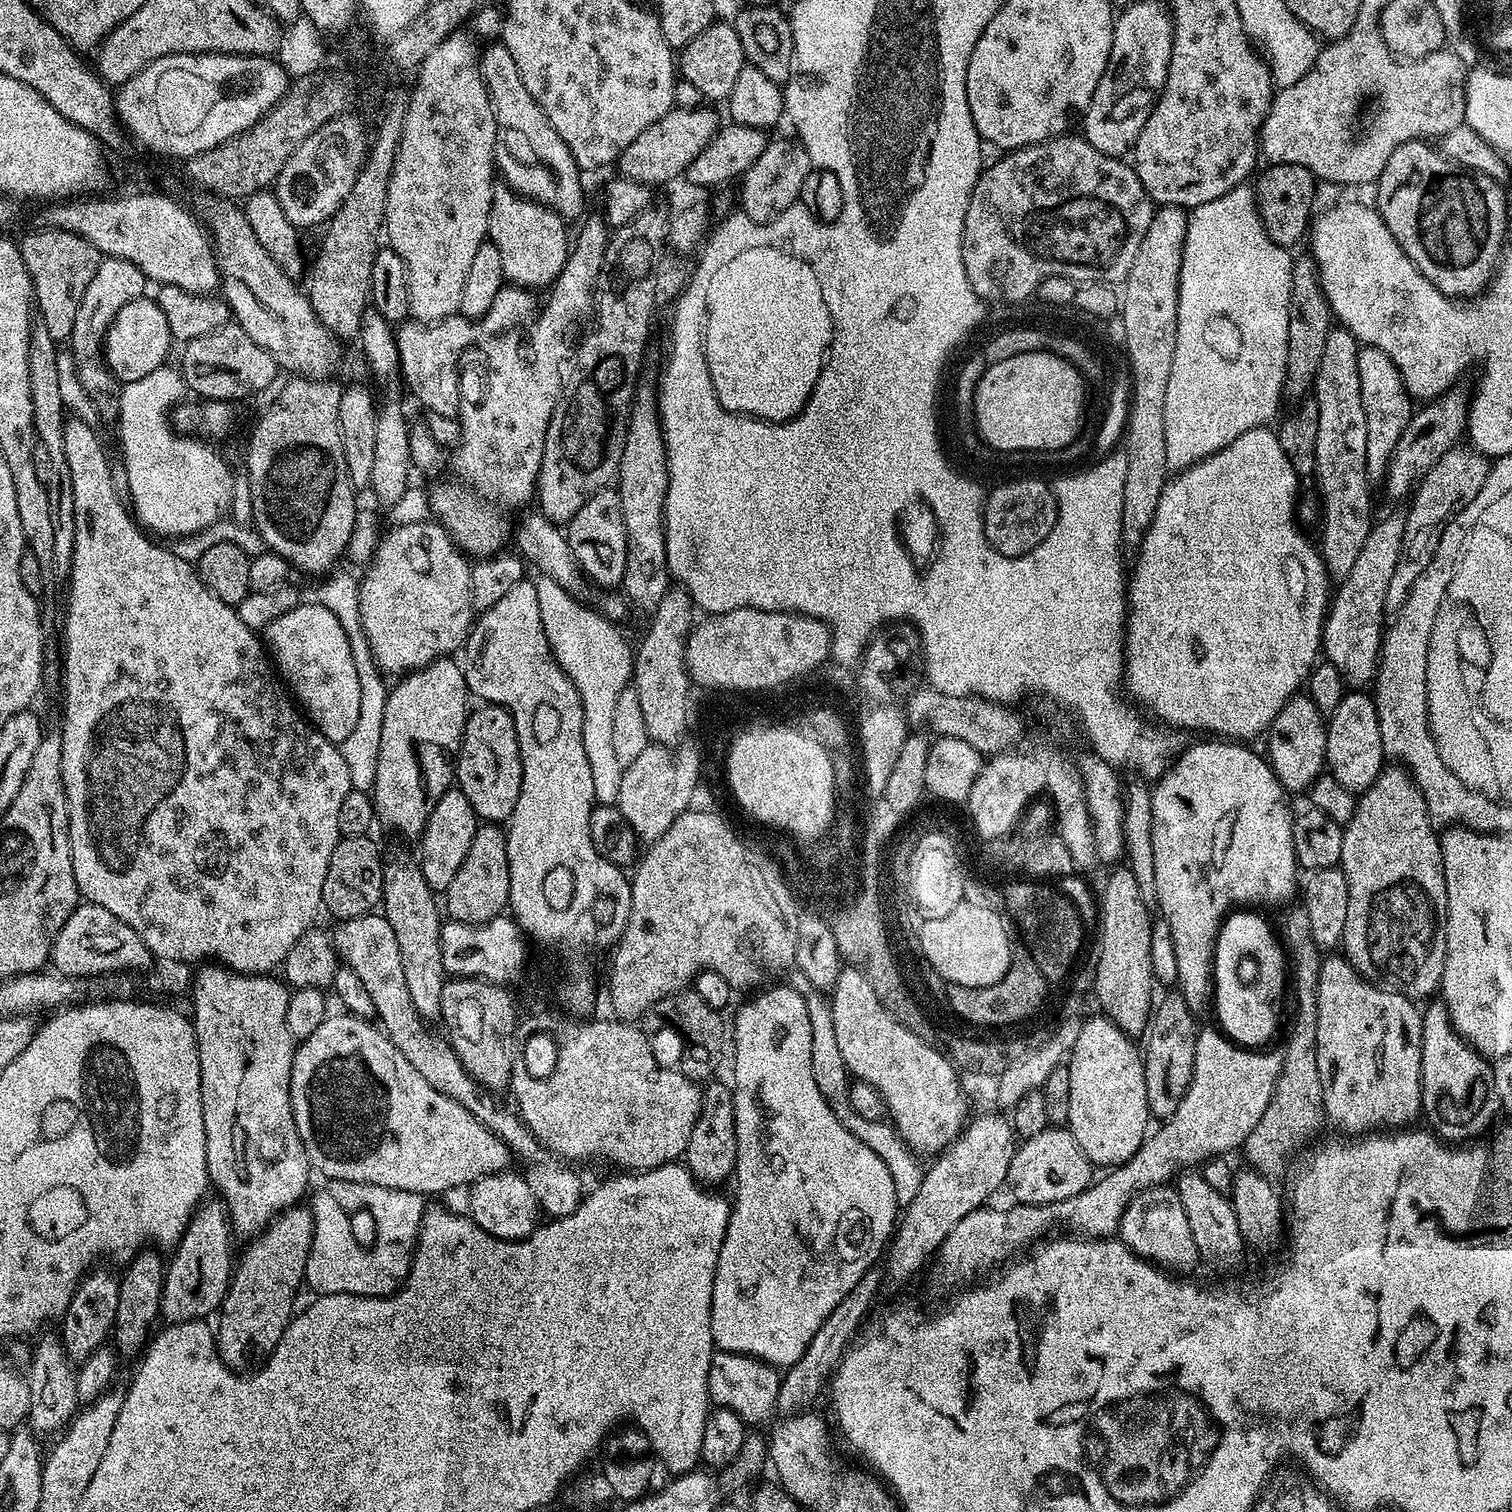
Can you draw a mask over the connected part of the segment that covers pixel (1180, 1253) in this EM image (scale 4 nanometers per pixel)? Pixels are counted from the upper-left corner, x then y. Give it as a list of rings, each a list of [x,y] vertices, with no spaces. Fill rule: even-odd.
[[[1172,1186],[1148,1188],[1135,1196],[1122,1214],[1118,1239],[1134,1255],[1165,1270],[1188,1268],[1198,1260],[1190,1222],[1186,1222],[1186,1210],[1182,1210],[1180,1196]]]

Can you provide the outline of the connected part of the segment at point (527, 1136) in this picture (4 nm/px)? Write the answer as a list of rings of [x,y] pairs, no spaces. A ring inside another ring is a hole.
[[[369,914],[337,923],[335,926],[336,932],[331,933],[331,938],[337,957],[350,970],[354,970],[354,974],[358,974],[358,978],[366,986],[366,994],[370,994],[374,1002],[376,1016],[383,1031],[388,1033],[406,1062],[410,1062],[410,1066],[414,1066],[414,1070],[418,1070],[418,1074],[422,1074],[422,1078],[426,1078],[426,1082],[430,1082],[434,1090],[466,1106],[466,1110],[470,1110],[470,1114],[478,1118],[482,1127],[491,1130],[507,1146],[513,1157],[524,1163],[524,1181],[534,1193],[541,1213],[559,1218],[574,1212],[586,1195],[586,1188],[580,1185],[579,1174],[572,1169],[575,1167],[549,1152],[511,1107],[503,1108],[496,1101],[499,1099],[464,1069],[458,1054],[443,1035],[435,1036],[424,1029],[427,1028],[425,1021],[421,1020],[414,1002],[410,1000],[410,990],[406,990],[406,974],[402,974],[402,954],[398,950],[398,938],[394,938],[394,930],[386,917],[383,914]]]

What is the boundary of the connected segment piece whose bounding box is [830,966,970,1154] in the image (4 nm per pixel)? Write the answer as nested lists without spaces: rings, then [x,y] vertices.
[[[845,967],[836,986],[830,993],[830,1007],[834,1022],[834,1035],[838,1038],[838,1050],[842,1050],[845,1069],[855,1079],[870,1082],[882,1094],[884,1107],[896,1132],[916,1154],[932,1152],[939,1154],[949,1148],[964,1130],[964,1125],[970,1119],[968,1100],[964,1097],[964,1088],[960,1085],[957,1069],[943,1051],[932,1052],[928,1042],[918,1042],[907,1028],[901,1028],[900,1023],[893,1018],[891,1011],[880,1011],[876,1004],[872,983],[856,967]]]

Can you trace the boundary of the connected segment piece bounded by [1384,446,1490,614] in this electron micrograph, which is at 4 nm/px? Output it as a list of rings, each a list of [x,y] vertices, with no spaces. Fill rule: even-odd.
[[[1455,446],[1448,453],[1442,454],[1437,464],[1416,484],[1411,497],[1412,505],[1407,505],[1406,508],[1408,517],[1404,531],[1402,562],[1397,564],[1394,578],[1390,578],[1390,590],[1386,590],[1384,599],[1385,609],[1389,613],[1399,613],[1414,582],[1418,582],[1424,568],[1431,562],[1441,535],[1436,529],[1446,525],[1456,513],[1474,501],[1489,475],[1489,457],[1481,456],[1468,446]],[[1431,528],[1435,528],[1435,532],[1428,532]]]

